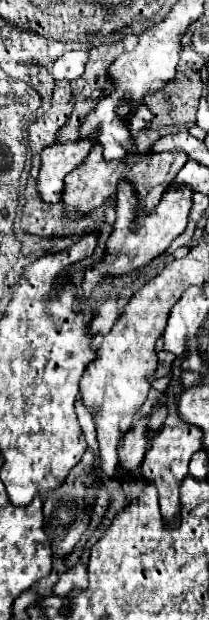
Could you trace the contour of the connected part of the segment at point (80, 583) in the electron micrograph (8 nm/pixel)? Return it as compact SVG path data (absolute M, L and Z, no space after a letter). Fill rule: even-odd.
M78 563L74 565L70 571L62 573L60 575L60 581L54 585L54 595L58 597L66 597L72 589L84 589L88 583L88 577L86 577L86 565L84 563Z

